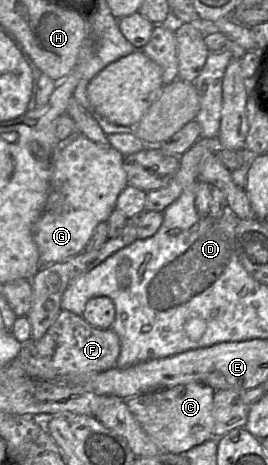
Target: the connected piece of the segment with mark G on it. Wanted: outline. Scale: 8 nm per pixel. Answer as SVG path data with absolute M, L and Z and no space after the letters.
M77 134L63 142L50 182L45 208L32 230L41 267L81 253L96 226L108 221L117 198L127 186L124 156L111 146L102 146Z

